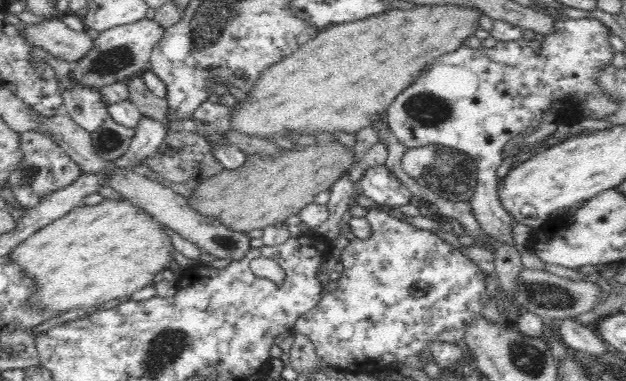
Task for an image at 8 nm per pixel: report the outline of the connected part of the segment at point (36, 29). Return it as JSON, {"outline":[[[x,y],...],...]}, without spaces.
{"outline":[[[42,19],[38,25],[20,26],[27,34],[26,42],[30,46],[42,47],[42,50],[69,62],[83,59],[94,47],[94,39],[90,38],[86,29],[73,31],[60,19]]]}

